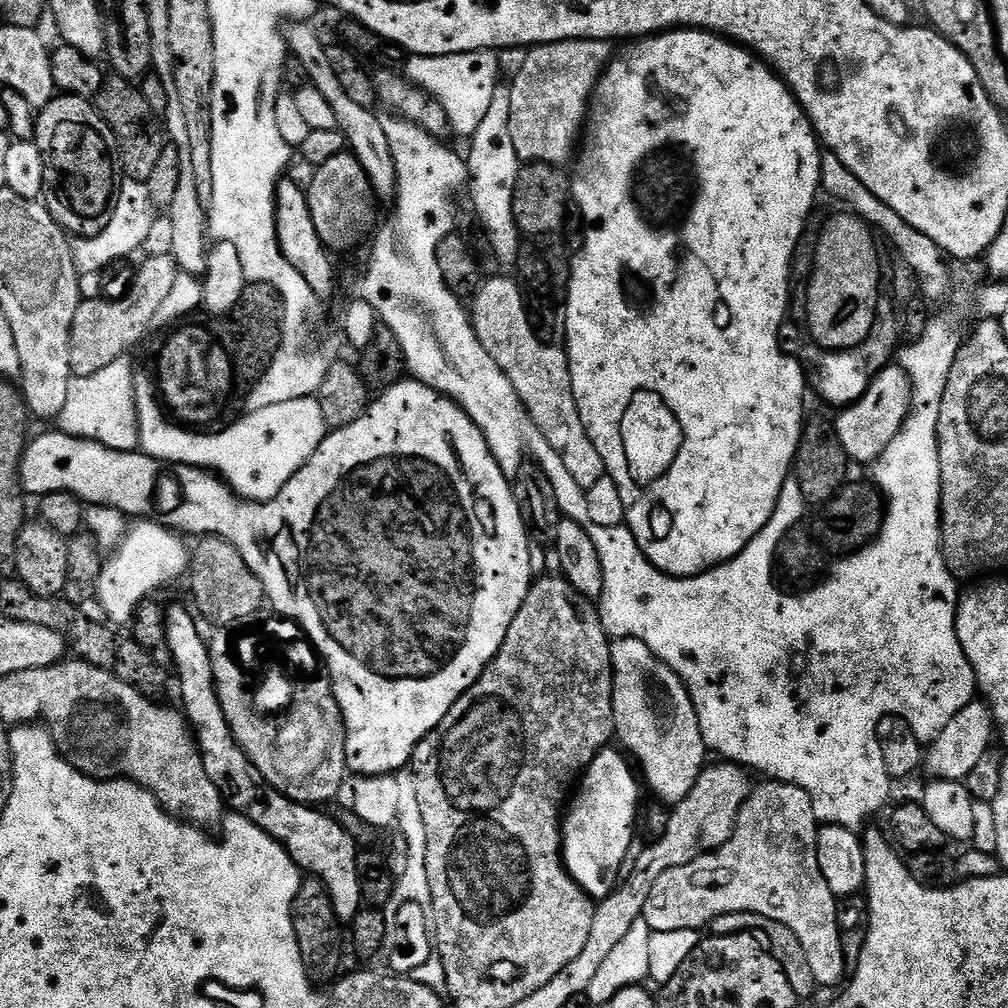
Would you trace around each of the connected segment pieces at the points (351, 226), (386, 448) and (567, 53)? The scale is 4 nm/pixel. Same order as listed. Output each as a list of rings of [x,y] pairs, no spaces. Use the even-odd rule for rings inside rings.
[[[351,152],[335,155],[313,172],[315,174],[310,184],[307,184],[306,191],[314,228],[324,247],[331,253],[348,252],[367,236],[376,222],[378,202],[372,184],[361,163]]]
[[[407,378],[392,384],[380,397],[373,399],[363,414],[346,426],[329,431],[324,440],[314,450],[314,454],[282,486],[273,500],[253,502],[236,495],[219,475],[206,468],[195,468],[189,464],[168,464],[139,450],[123,452],[93,440],[83,440],[68,436],[65,432],[53,430],[44,432],[36,441],[29,443],[24,450],[24,460],[20,463],[20,482],[29,497],[39,498],[51,492],[69,492],[88,506],[99,506],[104,510],[123,512],[129,518],[153,520],[177,533],[189,532],[195,538],[218,536],[229,540],[238,554],[254,570],[262,582],[267,603],[286,620],[300,625],[312,639],[317,652],[324,657],[328,675],[340,713],[344,719],[346,734],[346,762],[349,773],[356,776],[391,776],[399,773],[399,768],[407,769],[412,763],[412,755],[425,736],[433,732],[446,718],[450,706],[462,698],[470,686],[488,669],[488,664],[500,652],[502,642],[510,630],[510,622],[518,614],[526,594],[532,589],[534,573],[530,566],[530,533],[524,526],[524,519],[516,501],[513,485],[502,474],[498,462],[492,457],[490,446],[455,400],[436,392],[421,380]]]
[[[563,40],[537,44],[527,53],[509,85],[510,135],[521,163],[563,166],[573,159],[592,92],[614,55],[612,48],[607,40]]]

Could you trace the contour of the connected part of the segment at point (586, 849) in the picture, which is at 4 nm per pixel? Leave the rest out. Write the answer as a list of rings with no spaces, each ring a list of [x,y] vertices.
[[[612,746],[602,749],[594,762],[590,762],[562,820],[564,866],[578,887],[596,902],[605,900],[618,887],[619,867],[634,837],[638,811],[636,799],[640,796],[633,765],[624,761],[623,751],[615,752],[614,749]]]

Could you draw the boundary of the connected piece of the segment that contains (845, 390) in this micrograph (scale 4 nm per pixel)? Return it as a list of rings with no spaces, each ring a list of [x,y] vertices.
[[[877,311],[874,326],[870,326],[870,334],[858,346],[847,348],[841,352],[832,352],[828,348],[819,348],[817,344],[808,342],[798,352],[800,365],[804,367],[804,379],[807,387],[812,388],[828,404],[847,406],[860,400],[871,386],[872,379],[884,368],[893,363],[902,337],[897,313]]]

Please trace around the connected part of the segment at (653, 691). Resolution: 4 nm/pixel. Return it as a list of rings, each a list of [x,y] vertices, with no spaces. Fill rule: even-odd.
[[[629,636],[617,639],[612,646],[612,717],[616,723],[615,735],[618,737],[618,740],[621,740],[625,744],[623,747],[636,755],[635,763],[638,765],[640,763],[639,771],[642,773],[644,771],[644,776],[648,779],[648,784],[652,787],[652,792],[657,796],[660,801],[668,806],[675,806],[680,804],[686,798],[686,794],[690,792],[694,786],[694,782],[698,782],[701,772],[704,771],[706,767],[706,761],[704,761],[704,756],[706,757],[706,749],[704,746],[704,739],[702,738],[702,730],[698,726],[698,718],[696,717],[696,711],[694,710],[694,702],[690,698],[688,693],[688,688],[683,682],[680,681],[680,676],[674,674],[674,670],[670,670],[670,666],[666,666],[657,658],[653,652],[650,650],[650,646],[646,646],[646,642],[641,640],[635,640]]]

